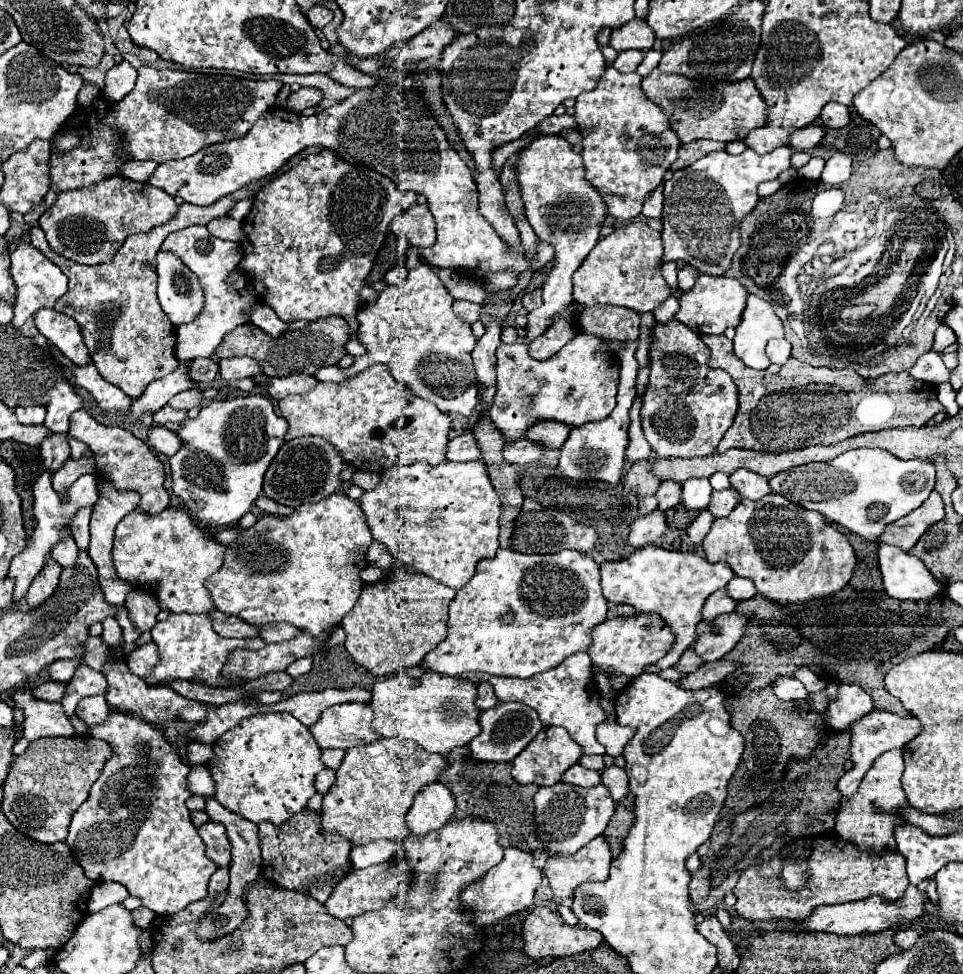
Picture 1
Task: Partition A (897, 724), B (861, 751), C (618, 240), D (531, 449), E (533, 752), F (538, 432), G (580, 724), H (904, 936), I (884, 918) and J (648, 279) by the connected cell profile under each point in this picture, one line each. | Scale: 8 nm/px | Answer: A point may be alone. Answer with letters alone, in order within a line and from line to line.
A B
C J
D
E
F
G
H
I

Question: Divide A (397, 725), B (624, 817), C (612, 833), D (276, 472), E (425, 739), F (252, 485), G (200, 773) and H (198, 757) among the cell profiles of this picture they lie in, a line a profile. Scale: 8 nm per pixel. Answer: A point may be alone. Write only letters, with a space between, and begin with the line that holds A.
A E
B C
D
F
G
H

